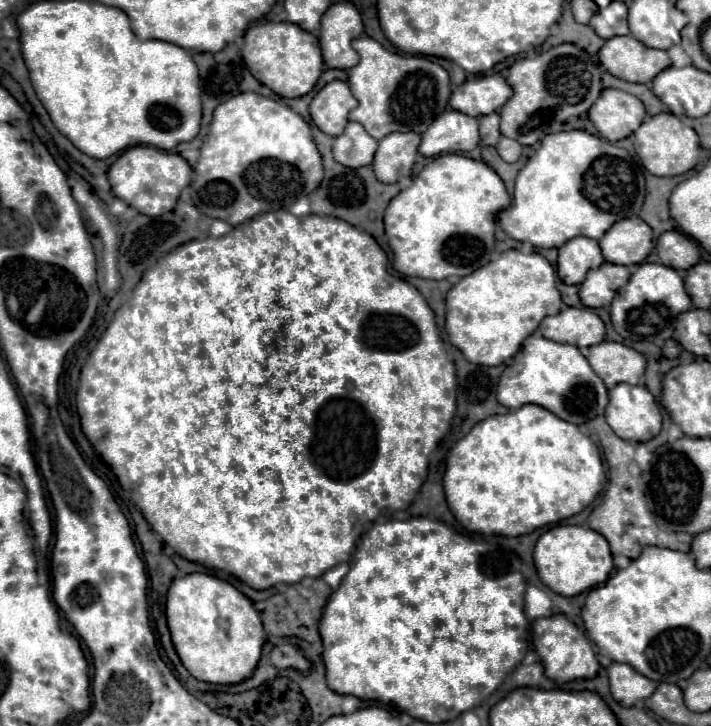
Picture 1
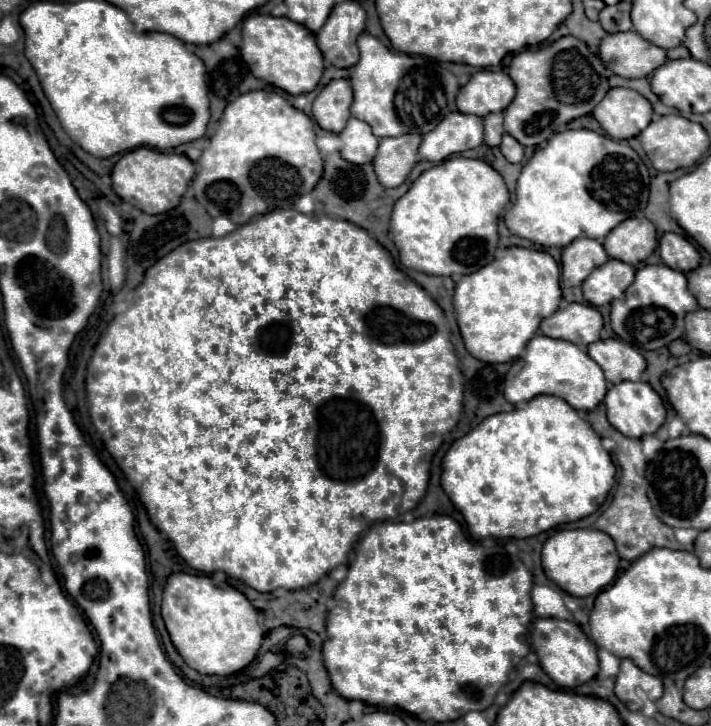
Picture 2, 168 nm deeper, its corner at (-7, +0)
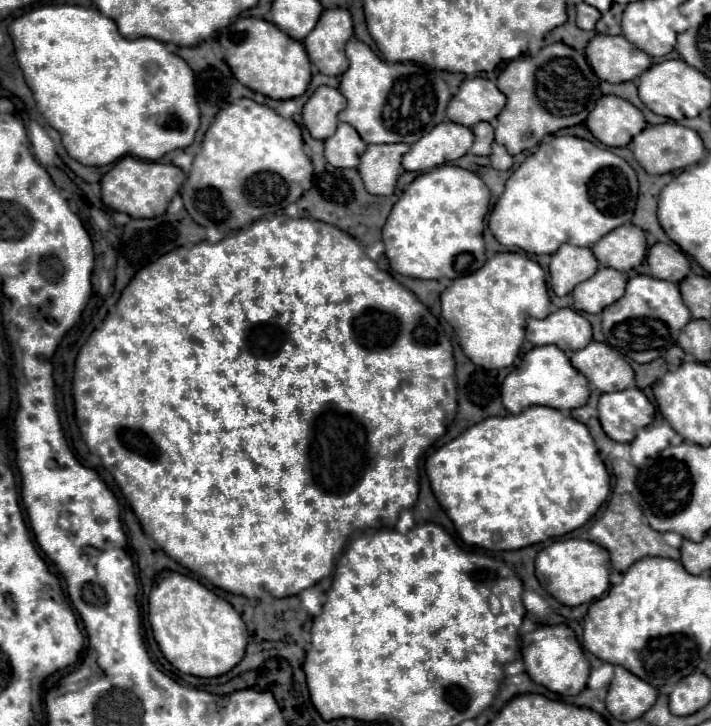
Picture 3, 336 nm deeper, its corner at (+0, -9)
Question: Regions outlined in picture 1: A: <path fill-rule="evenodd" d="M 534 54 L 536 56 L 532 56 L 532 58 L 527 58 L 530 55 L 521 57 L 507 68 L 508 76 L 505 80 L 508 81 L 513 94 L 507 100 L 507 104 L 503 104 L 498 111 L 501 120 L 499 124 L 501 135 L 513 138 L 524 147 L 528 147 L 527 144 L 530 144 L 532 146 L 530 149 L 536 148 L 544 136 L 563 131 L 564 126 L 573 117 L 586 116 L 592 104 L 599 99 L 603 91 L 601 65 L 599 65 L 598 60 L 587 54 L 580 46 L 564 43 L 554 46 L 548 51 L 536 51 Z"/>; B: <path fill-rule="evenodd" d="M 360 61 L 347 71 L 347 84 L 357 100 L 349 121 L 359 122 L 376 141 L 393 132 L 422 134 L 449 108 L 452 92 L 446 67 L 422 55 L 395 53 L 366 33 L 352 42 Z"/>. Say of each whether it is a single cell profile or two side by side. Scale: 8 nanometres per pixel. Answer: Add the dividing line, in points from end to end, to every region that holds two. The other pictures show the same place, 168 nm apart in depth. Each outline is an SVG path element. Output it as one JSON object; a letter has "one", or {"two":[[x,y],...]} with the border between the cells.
{"A":"one","B":"one"}

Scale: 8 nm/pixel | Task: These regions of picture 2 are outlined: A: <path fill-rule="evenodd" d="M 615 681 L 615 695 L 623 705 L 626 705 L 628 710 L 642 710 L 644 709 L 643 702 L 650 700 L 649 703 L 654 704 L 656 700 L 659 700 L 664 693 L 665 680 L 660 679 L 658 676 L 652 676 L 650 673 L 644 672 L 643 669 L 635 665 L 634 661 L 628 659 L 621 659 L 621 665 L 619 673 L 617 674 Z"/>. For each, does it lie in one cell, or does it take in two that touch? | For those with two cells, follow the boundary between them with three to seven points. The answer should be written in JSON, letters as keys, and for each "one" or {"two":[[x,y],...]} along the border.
{"A":"one"}

